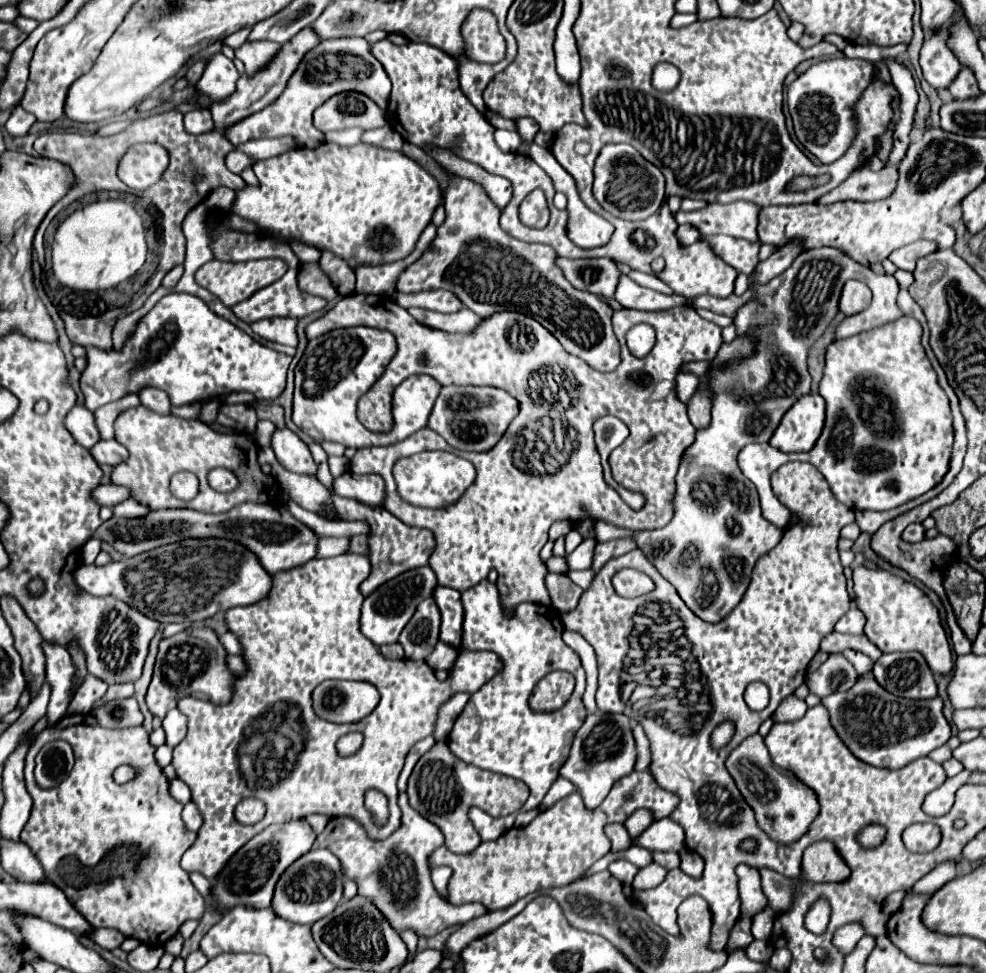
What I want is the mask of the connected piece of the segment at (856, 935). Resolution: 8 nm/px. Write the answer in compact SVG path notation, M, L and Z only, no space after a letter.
M850 923L836 931L833 944L845 955L848 955L865 935L866 931L860 923Z

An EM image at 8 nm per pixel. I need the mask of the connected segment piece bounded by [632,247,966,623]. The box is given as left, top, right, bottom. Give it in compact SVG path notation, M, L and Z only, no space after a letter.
M820 247L820 249L810 249L800 253L800 257L786 269L786 275L780 275L780 279L772 279L768 285L756 285L754 281L750 281L750 291L754 293L754 297L738 309L738 315L734 319L734 325L738 329L738 335L756 335L758 337L758 349L752 357L748 357L746 361L736 361L734 365L730 365L728 369L716 369L712 373L712 381L710 385L716 391L714 397L714 411L712 411L712 421L708 427L698 429L696 431L696 439L694 443L684 451L684 457L680 459L680 469L676 475L676 493L672 499L674 505L674 517L672 521L664 527L664 529L656 529L656 531L642 531L642 533L634 533L634 541L638 545L638 549L648 557L648 561L658 569L658 573L662 577L666 577L666 581L670 581L674 585L674 589L678 591L678 595L682 597L682 601L704 621L708 623L716 623L720 619L724 619L742 599L744 591L748 589L750 583L750 573L752 567L756 563L758 557L762 557L764 553L768 553L770 549L774 549L780 543L782 537L782 529L774 527L770 521L766 521L762 517L760 511L760 501L758 501L758 493L756 487L752 485L752 481L748 481L738 463L736 463L736 455L738 451L748 445L748 443L766 443L772 433L776 431L782 415L794 405L796 399L800 399L802 395L810 393L810 373L806 367L806 355L808 349L812 347L812 343L824 333L824 329L828 327L830 321L824 323L824 317L830 309L834 309L834 315L838 313L838 297L840 291L844 287L844 283L848 279L860 279L866 285L870 285L872 291L872 301L868 309L864 309L862 313L846 317L838 327L836 327L836 339L844 339L850 335L858 335L862 331L874 329L876 325L884 325L890 321L896 320L898 317L908 315L914 317L920 325L922 325L922 345L925 349L932 367L937 373L938 383L940 387L946 391L948 399L950 399L950 411L952 411L952 421L954 421L954 445L952 445L952 457L950 457L950 469L944 475L944 479L928 493L896 507L896 509L888 509L884 513L880 511L856 511L856 523L860 525L862 531L866 533L876 533L878 527L894 517L898 517L900 513L936 497L940 491L944 491L952 479L960 473L962 469L962 459L966 453L966 427L964 427L964 419L960 415L960 405L958 405L958 397L952 391L952 387L946 381L946 374L939 364L929 343L930 332L928 324L922 309L918 307L918 303L910 297L908 289L900 289L898 293L898 283L893 275L877 274L870 271L868 267L850 261L850 257L840 251L840 249L832 249L832 247Z

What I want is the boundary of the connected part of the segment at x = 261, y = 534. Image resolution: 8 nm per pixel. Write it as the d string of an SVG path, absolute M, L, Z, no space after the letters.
M242 503L226 513L200 513L192 509L160 509L150 511L144 517L124 519L112 517L104 521L92 535L102 543L110 543L124 557L134 557L138 553L156 549L160 545L176 543L188 537L224 537L230 541L240 541L246 549L252 549L260 557L260 565L268 569L270 575L302 565L316 555L318 537L296 521L284 507L262 507L256 503Z

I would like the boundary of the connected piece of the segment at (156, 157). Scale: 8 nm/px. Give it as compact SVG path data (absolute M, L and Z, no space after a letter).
M134 145L118 165L118 177L132 189L154 185L168 165L168 153L160 145Z

